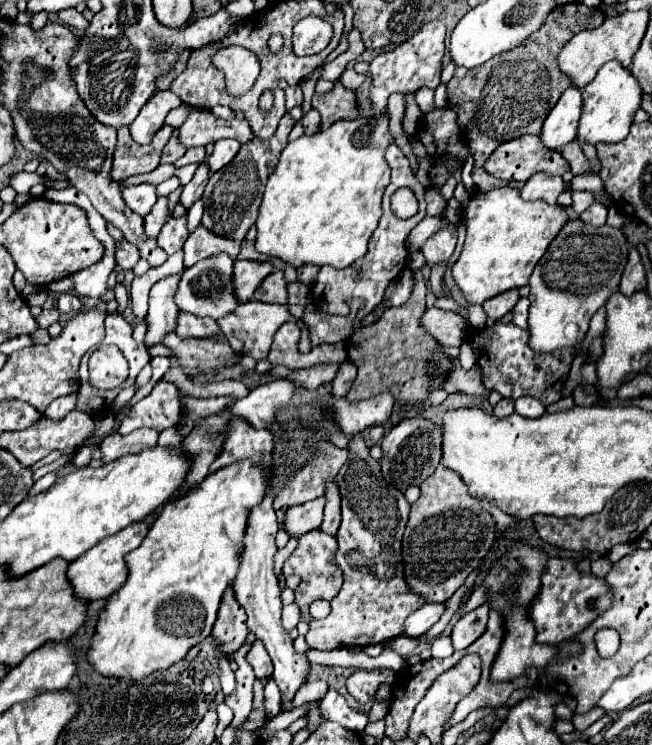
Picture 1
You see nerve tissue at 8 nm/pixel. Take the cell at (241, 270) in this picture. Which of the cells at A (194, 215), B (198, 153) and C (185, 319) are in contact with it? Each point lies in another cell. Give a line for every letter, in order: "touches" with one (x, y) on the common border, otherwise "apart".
A: apart
B: apart
C: apart

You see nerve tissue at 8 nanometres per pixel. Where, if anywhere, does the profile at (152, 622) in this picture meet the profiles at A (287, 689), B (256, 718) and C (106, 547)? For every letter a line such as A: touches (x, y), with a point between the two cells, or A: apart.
A: touches (245, 534)
B: apart
C: touches (126, 563)

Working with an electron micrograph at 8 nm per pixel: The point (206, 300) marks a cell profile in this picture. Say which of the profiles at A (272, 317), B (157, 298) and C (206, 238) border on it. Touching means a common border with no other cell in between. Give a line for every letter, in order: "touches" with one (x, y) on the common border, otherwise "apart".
A: touches (228, 313)
B: touches (176, 291)
C: touches (211, 256)

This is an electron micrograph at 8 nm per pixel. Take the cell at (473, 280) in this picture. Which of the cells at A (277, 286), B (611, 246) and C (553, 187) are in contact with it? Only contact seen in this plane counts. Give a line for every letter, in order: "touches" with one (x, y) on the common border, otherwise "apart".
A: apart
B: touches (547, 248)
C: touches (534, 200)

